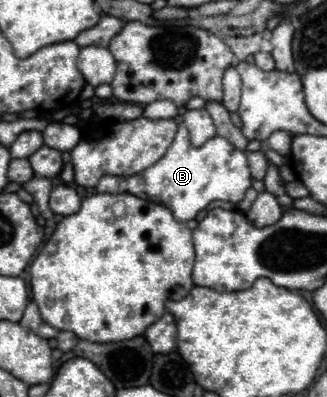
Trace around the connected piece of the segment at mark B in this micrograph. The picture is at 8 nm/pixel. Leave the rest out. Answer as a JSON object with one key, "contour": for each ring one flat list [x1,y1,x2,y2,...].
{"contour":[[184,124,178,126,176,138,170,144,168,152,162,160,158,160,154,166,146,168,144,172,130,176,130,178,118,178,118,176,104,176,96,190,108,192,108,194,120,194,128,192,158,204,164,204,172,210,174,218,180,222,194,220,200,210,204,210,212,200,222,200,230,204,238,204,244,198,244,192,250,188,250,168,246,160,246,152,236,150,228,140,214,136,204,146,192,148,188,140,188,130]]}

